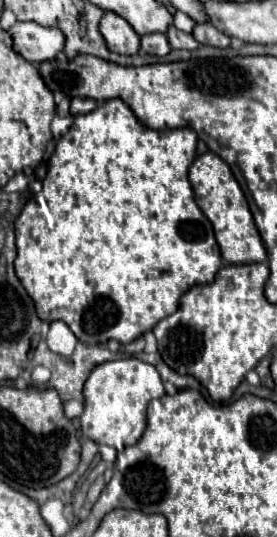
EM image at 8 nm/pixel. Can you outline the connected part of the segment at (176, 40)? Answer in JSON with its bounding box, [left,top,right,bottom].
[166,26,198,50]

